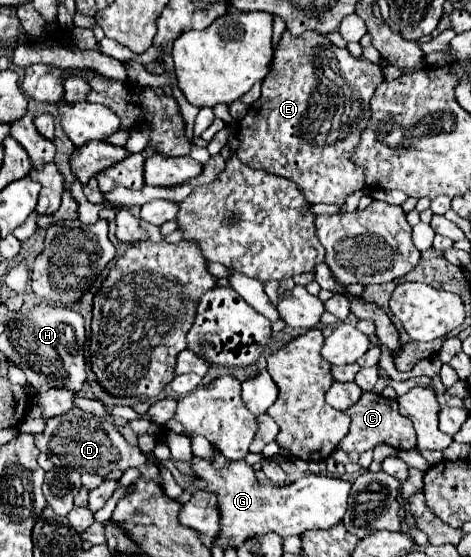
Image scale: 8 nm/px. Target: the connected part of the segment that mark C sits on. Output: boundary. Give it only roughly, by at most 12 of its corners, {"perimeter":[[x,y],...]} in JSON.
{"perimeter":[[379,393],[345,411],[351,417],[345,453],[379,443],[413,449],[413,423],[397,399]]}

